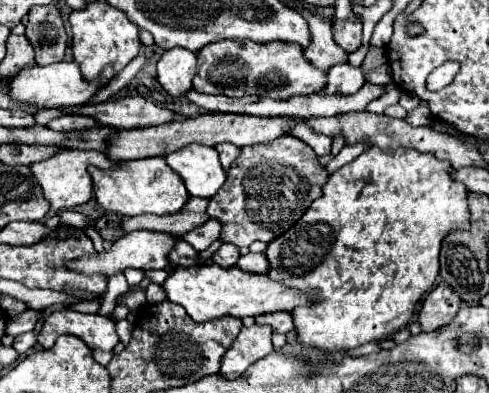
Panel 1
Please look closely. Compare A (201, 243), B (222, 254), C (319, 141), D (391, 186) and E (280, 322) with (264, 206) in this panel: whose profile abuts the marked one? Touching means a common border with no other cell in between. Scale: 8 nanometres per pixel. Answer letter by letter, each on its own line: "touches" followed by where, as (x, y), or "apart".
A: touches (221, 224)
B: touches (232, 243)
C: touches (305, 143)
D: touches (303, 212)
E: apart

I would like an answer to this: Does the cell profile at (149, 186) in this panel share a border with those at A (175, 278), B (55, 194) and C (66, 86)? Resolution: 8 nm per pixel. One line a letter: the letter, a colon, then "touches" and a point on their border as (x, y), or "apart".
A: apart
B: touches (99, 169)
C: apart

